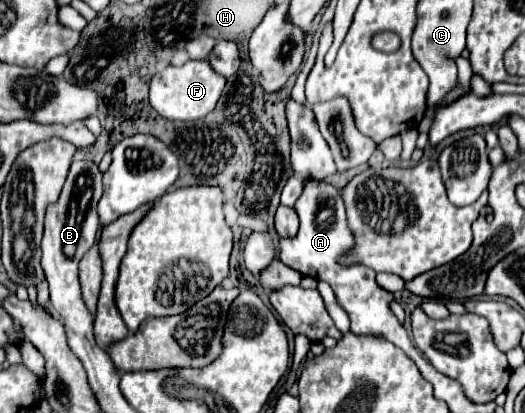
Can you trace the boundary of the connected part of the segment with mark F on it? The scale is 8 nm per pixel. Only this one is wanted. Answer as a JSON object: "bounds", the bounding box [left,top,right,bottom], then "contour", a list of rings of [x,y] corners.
{"bounds":[149,61,225,121],"contour":[[[187,61],[181,67],[165,67],[163,71],[155,73],[151,79],[149,101],[153,109],[171,121],[195,121],[209,115],[215,109],[217,99],[225,89],[225,77],[215,73],[209,61]]]}

